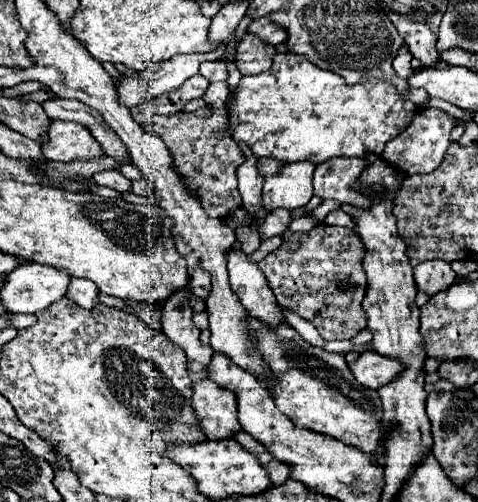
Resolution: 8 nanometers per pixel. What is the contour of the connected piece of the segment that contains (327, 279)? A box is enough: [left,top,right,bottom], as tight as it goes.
[258,223,367,341]

